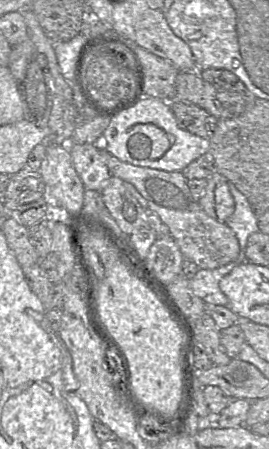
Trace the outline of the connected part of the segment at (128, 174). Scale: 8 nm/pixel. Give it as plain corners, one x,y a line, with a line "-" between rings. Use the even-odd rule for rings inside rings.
105,149
100,150
111,176
132,184
146,199
148,208
154,211
168,227
185,259
193,261
200,269
216,269
235,261
240,252
238,239
233,230
208,216
195,199
182,172
167,172
140,167
123,162

